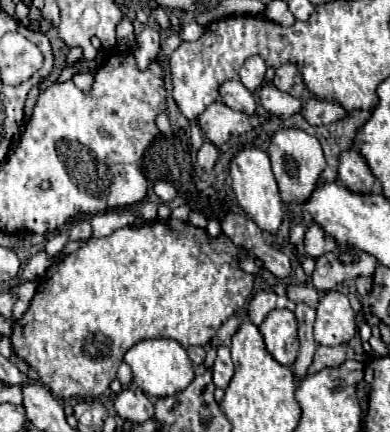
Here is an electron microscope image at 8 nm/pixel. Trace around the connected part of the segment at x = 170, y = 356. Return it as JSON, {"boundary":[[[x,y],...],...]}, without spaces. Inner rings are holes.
{"boundary":[[[147,339],[125,353],[125,363],[133,371],[133,383],[149,397],[169,397],[183,391],[193,381],[193,363],[185,349],[171,339]]]}

